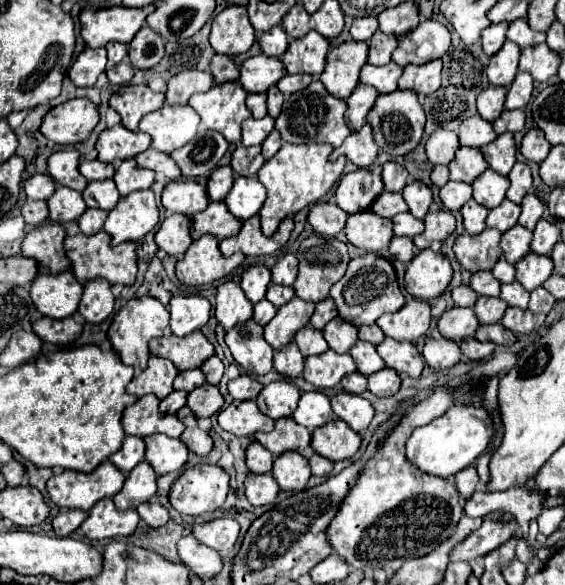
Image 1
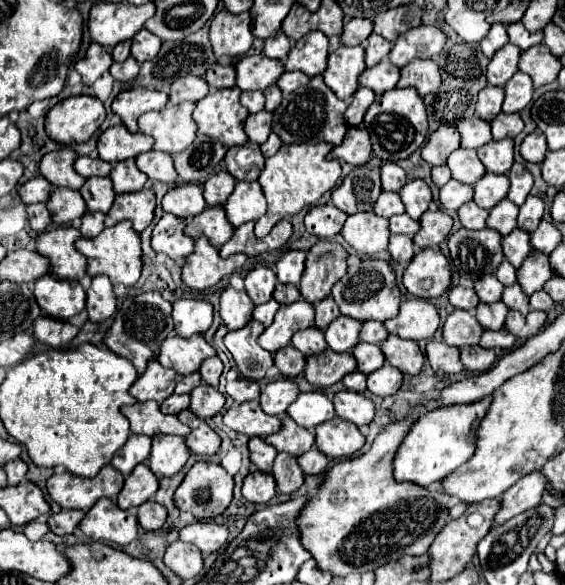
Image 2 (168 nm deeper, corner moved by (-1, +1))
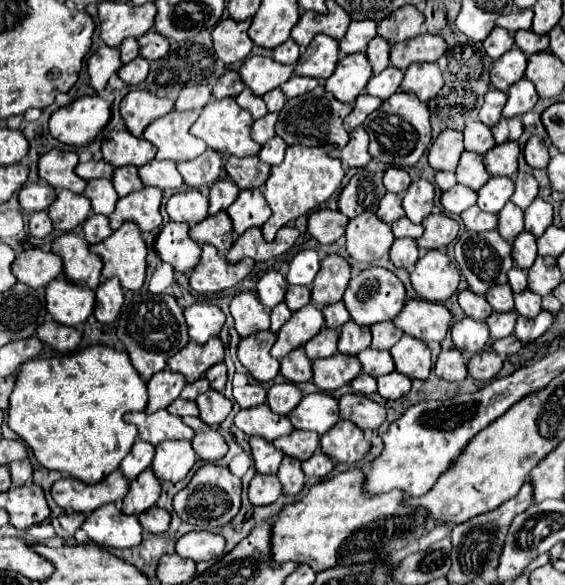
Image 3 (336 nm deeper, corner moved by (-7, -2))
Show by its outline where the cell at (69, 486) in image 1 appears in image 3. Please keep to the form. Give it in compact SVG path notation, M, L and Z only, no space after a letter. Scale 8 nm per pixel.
M119 470L111 472L105 480L97 484L85 484L75 478L61 478L51 488L51 496L61 508L83 514L91 514L103 504L119 502L125 498L127 492L129 480Z

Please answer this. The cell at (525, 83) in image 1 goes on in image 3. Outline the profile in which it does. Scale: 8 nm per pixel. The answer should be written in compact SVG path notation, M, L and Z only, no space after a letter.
M521 78L519 82L515 82L509 92L507 92L507 104L503 108L503 116L505 118L511 118L511 116L523 116L525 112L529 112L535 102L537 102L537 92L535 92L535 86L527 80L527 78Z

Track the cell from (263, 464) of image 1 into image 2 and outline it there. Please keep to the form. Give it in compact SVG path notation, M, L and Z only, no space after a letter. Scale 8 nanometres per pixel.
M253 437L249 439L249 451L251 451L251 463L259 469L259 471L271 471L273 461L277 457L277 449L273 449L273 445L265 443L261 437Z

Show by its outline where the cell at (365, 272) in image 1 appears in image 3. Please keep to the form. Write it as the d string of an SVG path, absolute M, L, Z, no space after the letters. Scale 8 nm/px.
M373 266L373 268L361 270L355 278L351 278L351 282L345 290L345 296L343 296L343 304L347 306L353 322L371 326L371 324L377 324L377 322L393 320L403 310L405 288L401 284L401 280L391 270Z

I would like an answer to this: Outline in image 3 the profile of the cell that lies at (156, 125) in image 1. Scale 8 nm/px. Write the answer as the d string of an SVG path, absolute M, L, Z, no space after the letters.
M169 112L163 118L157 118L149 128L145 128L143 138L157 146L159 160L195 160L201 156L207 146L203 140L189 134L191 124L197 120L199 112Z

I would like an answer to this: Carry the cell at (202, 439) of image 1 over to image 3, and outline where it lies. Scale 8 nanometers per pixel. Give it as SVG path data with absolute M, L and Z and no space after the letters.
M183 418L183 422L195 430L193 450L197 452L197 456L201 460L213 462L213 460L219 460L227 454L227 444L217 430L203 424L199 418Z

